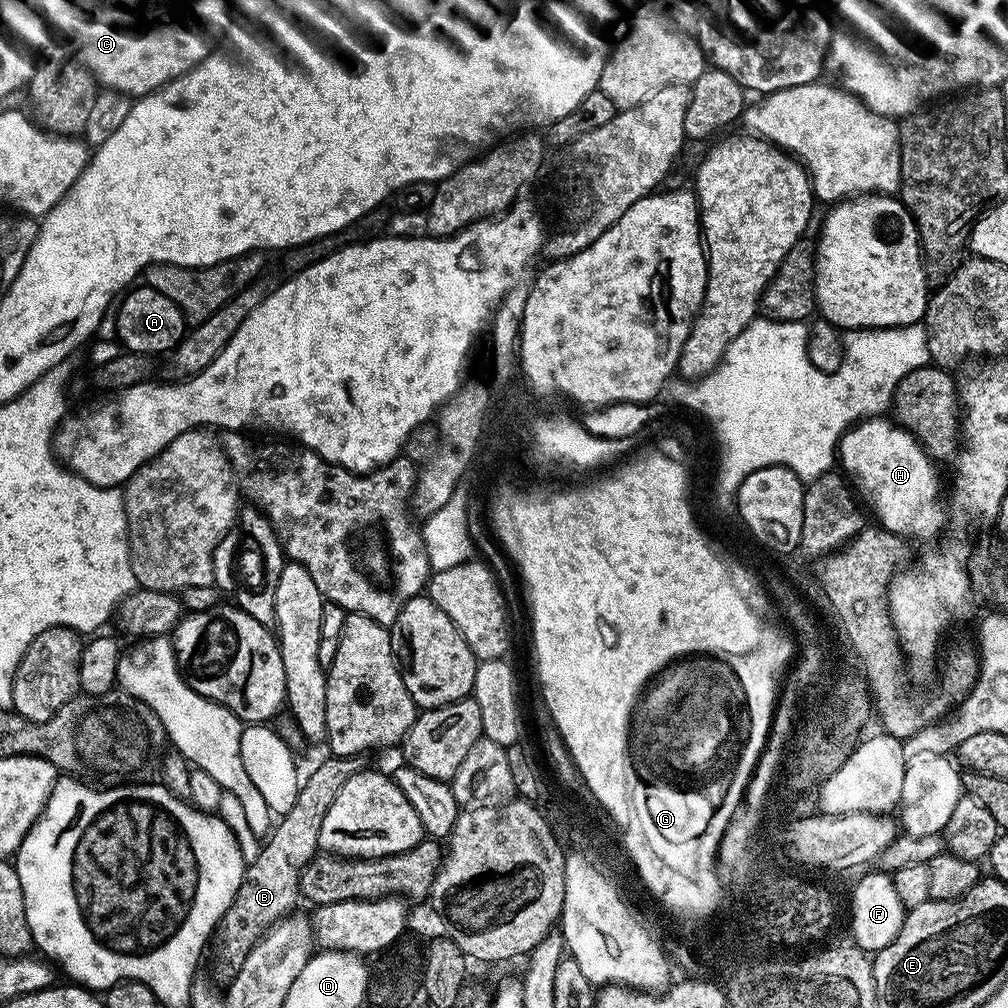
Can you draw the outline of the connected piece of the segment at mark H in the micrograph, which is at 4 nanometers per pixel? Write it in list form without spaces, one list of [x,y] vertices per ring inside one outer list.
[[[869,418],[853,424],[848,433],[840,439],[838,464],[851,477],[854,484],[856,479],[855,487],[863,503],[869,509],[872,507],[876,511],[875,519],[882,529],[895,532],[905,538],[917,536],[920,540],[928,540],[943,530],[944,504],[940,501],[940,476],[936,473],[937,465],[924,451],[924,447],[899,424],[888,418]]]

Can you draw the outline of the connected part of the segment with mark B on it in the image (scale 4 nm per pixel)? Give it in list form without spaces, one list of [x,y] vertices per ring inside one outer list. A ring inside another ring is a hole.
[[[329,755],[312,773],[303,777],[298,794],[294,798],[294,806],[285,816],[279,817],[271,829],[270,835],[263,841],[260,853],[244,869],[242,886],[238,886],[238,894],[234,902],[220,919],[218,931],[214,936],[216,953],[212,956],[212,972],[210,976],[217,985],[227,986],[242,970],[242,962],[246,962],[246,954],[254,950],[254,946],[268,932],[268,929],[293,911],[300,895],[300,872],[313,856],[317,855],[320,843],[318,833],[322,831],[322,821],[326,818],[326,810],[330,810],[334,798],[338,798],[338,790],[346,786],[346,778],[356,772],[365,771],[365,757]]]

